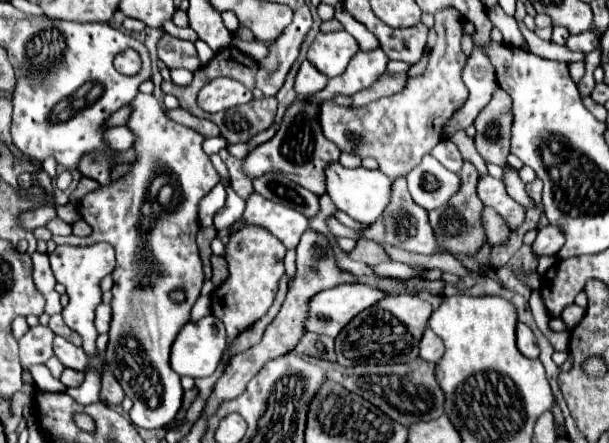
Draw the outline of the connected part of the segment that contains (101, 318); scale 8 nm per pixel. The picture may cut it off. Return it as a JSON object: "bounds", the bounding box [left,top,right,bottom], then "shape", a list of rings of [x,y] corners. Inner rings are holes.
{"bounds":[96,304,112,334],"shape":[[[100,304],[96,308],[96,330],[100,334],[108,332],[110,330],[110,320],[112,320],[112,308],[110,308],[110,304]]]}

